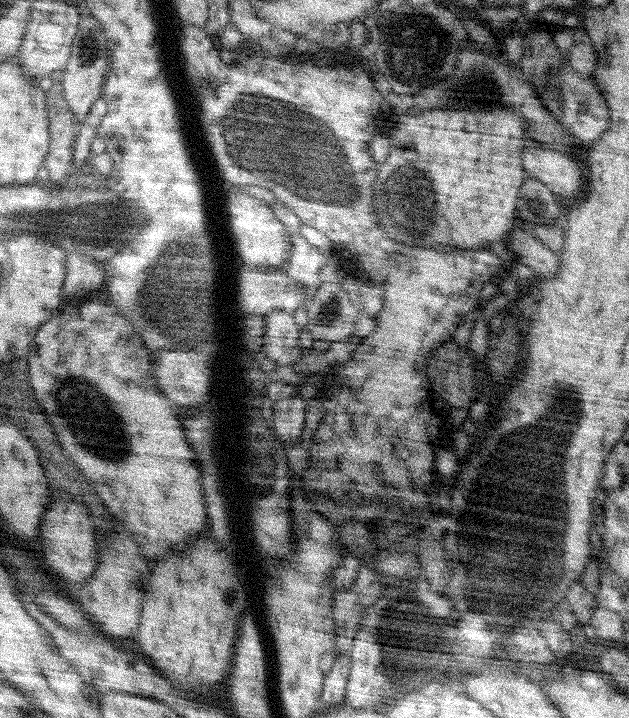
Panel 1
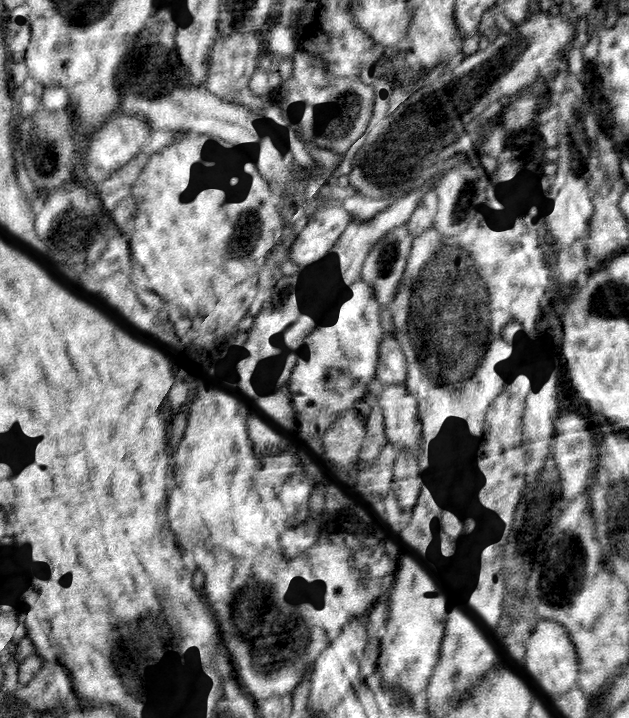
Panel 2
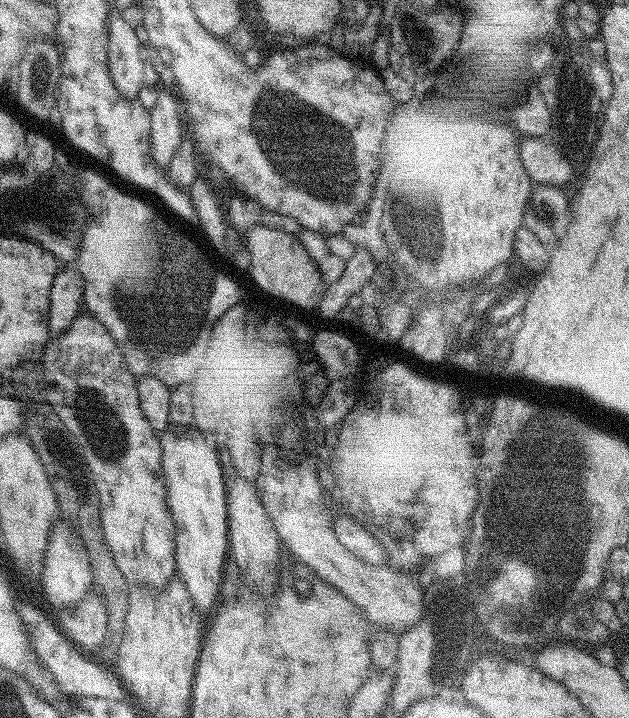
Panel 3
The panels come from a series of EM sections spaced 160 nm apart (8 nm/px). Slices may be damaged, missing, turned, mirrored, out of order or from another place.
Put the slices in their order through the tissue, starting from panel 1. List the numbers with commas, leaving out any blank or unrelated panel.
1, 3, 2

